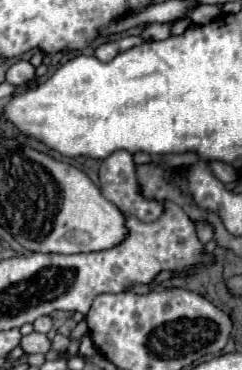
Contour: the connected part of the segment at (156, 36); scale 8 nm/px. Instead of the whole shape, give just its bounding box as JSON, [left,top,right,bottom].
[141,22,175,42]

